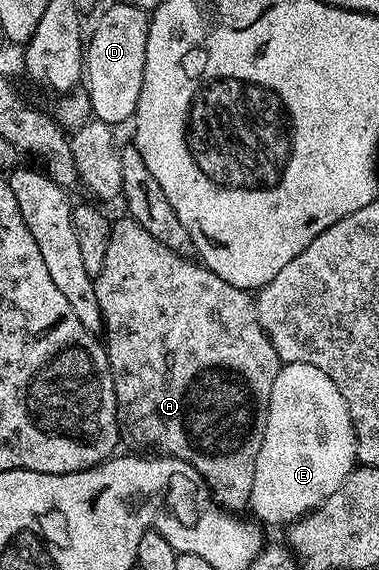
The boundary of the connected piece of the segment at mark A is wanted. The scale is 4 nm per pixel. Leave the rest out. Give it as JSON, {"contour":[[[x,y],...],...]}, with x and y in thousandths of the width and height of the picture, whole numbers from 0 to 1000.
{"contour":[[[322,379],[311,389],[306,384],[306,388],[290,395],[288,419],[282,421],[282,451],[272,454],[272,470],[251,482],[245,504],[251,505],[251,519],[256,521],[261,547],[266,549],[277,623],[288,626],[288,651],[298,654],[298,686],[303,688],[303,702],[309,704],[309,737],[317,753],[325,756],[327,767],[332,761],[332,765],[340,767],[361,782],[406,782],[406,786],[414,788],[406,791],[422,793],[427,798],[449,804],[470,804],[493,814],[504,814],[515,821],[515,828],[525,828],[538,835],[541,847],[562,863],[562,872],[570,874],[596,895],[607,898],[631,898],[639,889],[654,889],[657,872],[662,870],[662,849],[673,842],[673,807],[683,800],[683,779],[694,772],[694,758],[699,756],[699,746],[704,744],[704,716],[710,714],[710,704],[715,702],[715,674],[726,674],[726,660],[741,649],[747,640],[741,628],[726,618],[726,611],[704,589],[704,582],[683,568],[678,532],[670,518],[654,509],[620,505],[620,498],[599,498],[599,491],[588,491],[578,484],[567,484],[567,477],[557,477],[528,458],[512,456],[507,451],[483,446],[464,446],[451,435],[441,435],[430,428],[420,428],[420,421],[409,421],[409,414],[398,414],[398,407],[388,407],[388,400],[367,400],[367,393],[354,389],[351,384],[338,379]]]}

